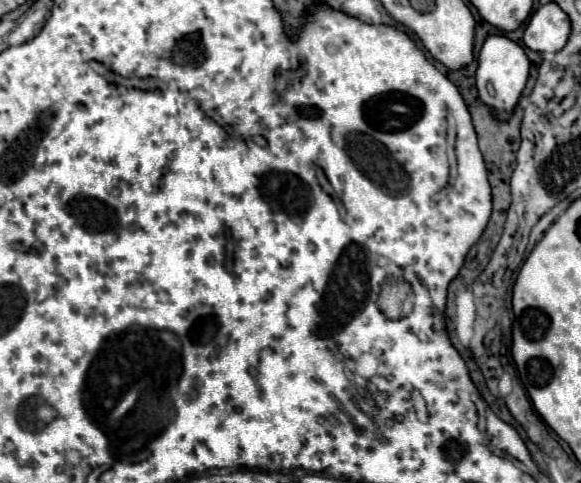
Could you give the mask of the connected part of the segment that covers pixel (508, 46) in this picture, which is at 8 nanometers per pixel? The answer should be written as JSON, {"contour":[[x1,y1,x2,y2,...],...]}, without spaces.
{"contour":[[502,34,486,36,482,50,478,54,476,88,478,88,482,102,486,102,494,110,496,118,506,120,510,116,510,112,514,110,514,106,526,86,528,70,530,70,530,60,520,44,512,42,508,36,502,36]]}

